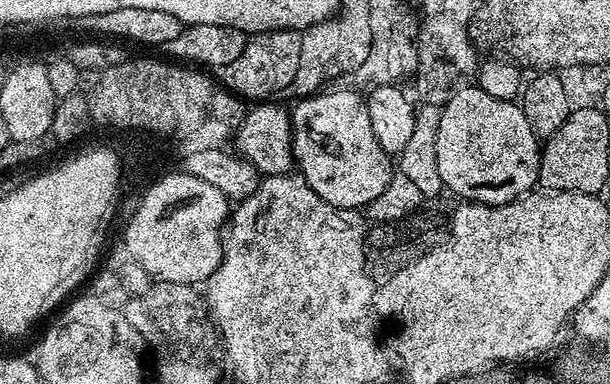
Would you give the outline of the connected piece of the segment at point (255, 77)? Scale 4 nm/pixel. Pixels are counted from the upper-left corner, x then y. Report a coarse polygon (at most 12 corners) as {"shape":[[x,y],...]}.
{"shape":[[297,30],[247,38],[219,68],[223,86],[251,101],[289,88],[302,47]]}

